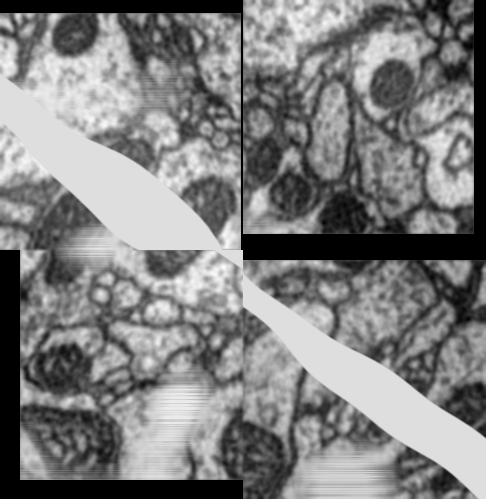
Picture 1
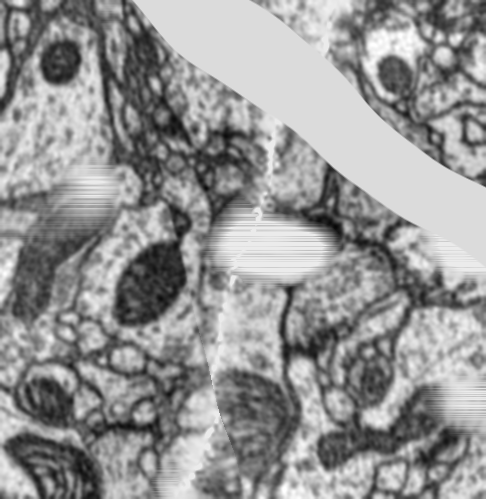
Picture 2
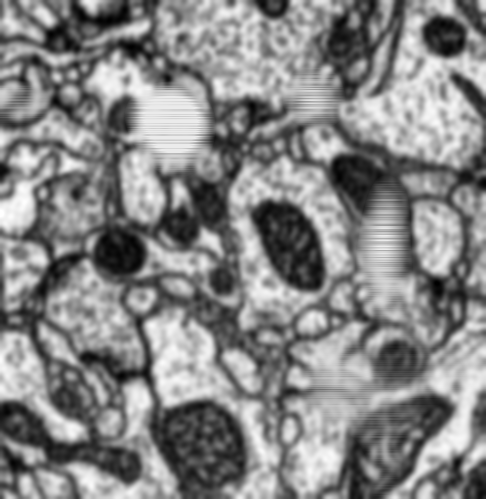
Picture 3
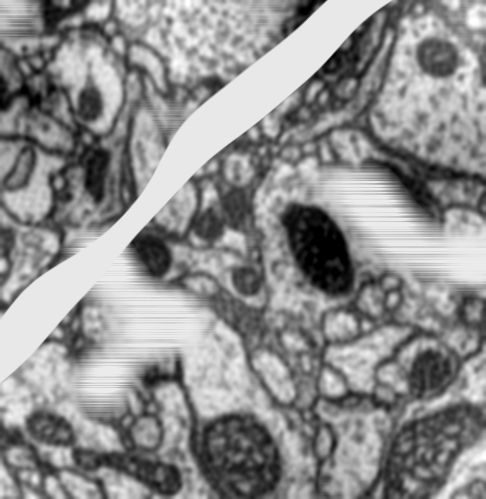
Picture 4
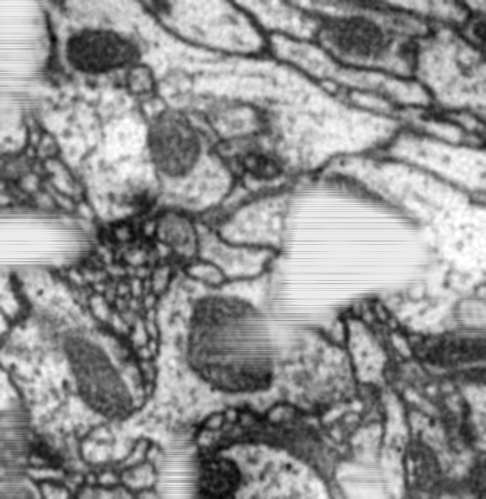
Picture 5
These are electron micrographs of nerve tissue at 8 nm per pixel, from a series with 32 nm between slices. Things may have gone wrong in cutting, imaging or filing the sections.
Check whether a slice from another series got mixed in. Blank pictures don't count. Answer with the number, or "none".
5

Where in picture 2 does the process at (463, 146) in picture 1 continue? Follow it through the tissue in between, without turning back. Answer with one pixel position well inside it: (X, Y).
(475, 134)

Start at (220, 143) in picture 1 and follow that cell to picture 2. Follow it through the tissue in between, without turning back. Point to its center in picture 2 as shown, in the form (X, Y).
(175, 164)

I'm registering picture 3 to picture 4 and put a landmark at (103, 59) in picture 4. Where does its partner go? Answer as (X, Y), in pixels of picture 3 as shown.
(142, 75)

